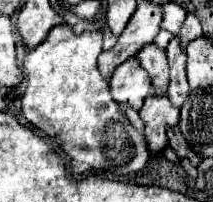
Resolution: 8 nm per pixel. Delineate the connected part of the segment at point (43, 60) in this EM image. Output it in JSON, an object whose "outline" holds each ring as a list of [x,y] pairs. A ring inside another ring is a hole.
{"outline":[[[57,25],[41,45],[25,55],[23,61],[27,73],[27,89],[21,97],[23,115],[71,157],[73,177],[91,171],[129,175],[141,171],[149,161],[143,135],[119,113],[119,105],[109,93],[109,81],[99,75],[99,53],[101,31],[75,35],[71,27]]]}

